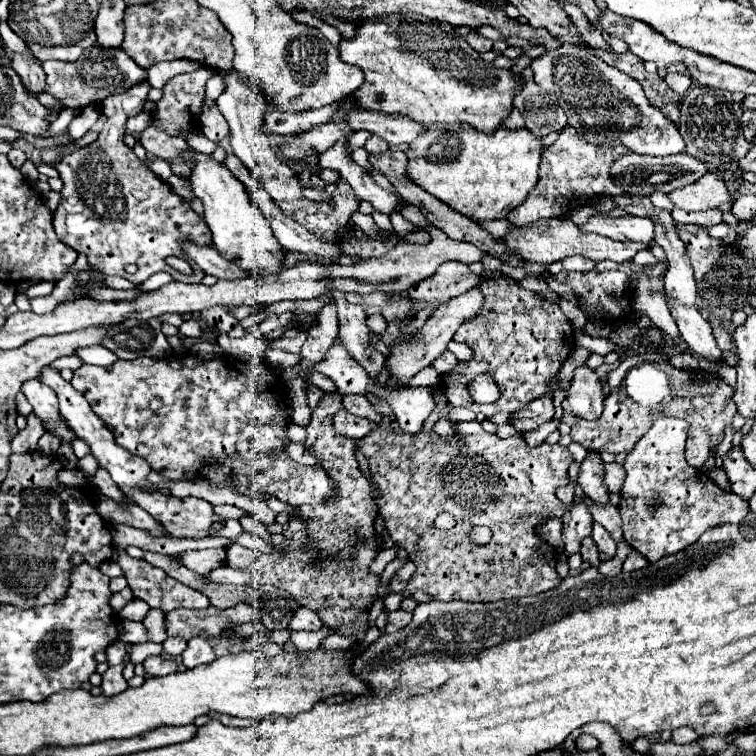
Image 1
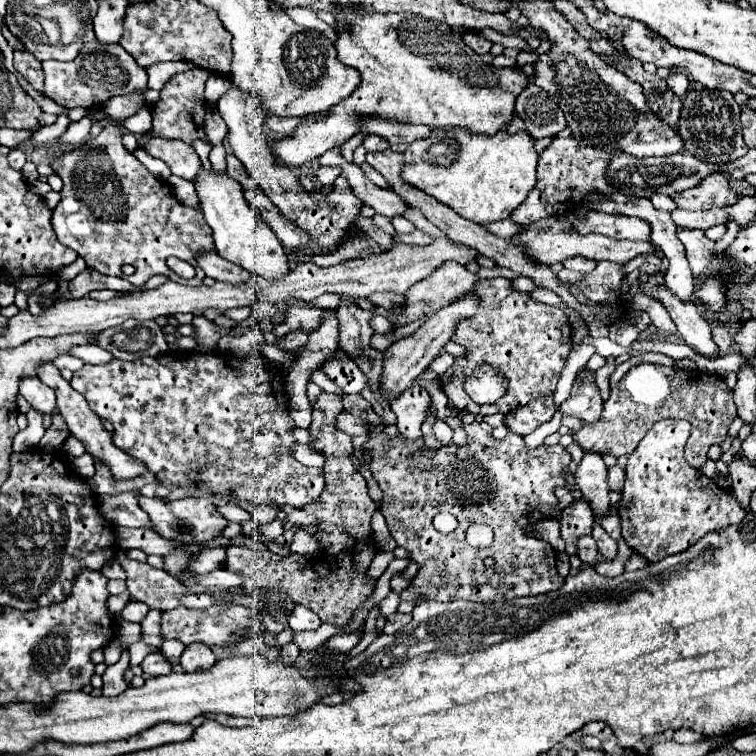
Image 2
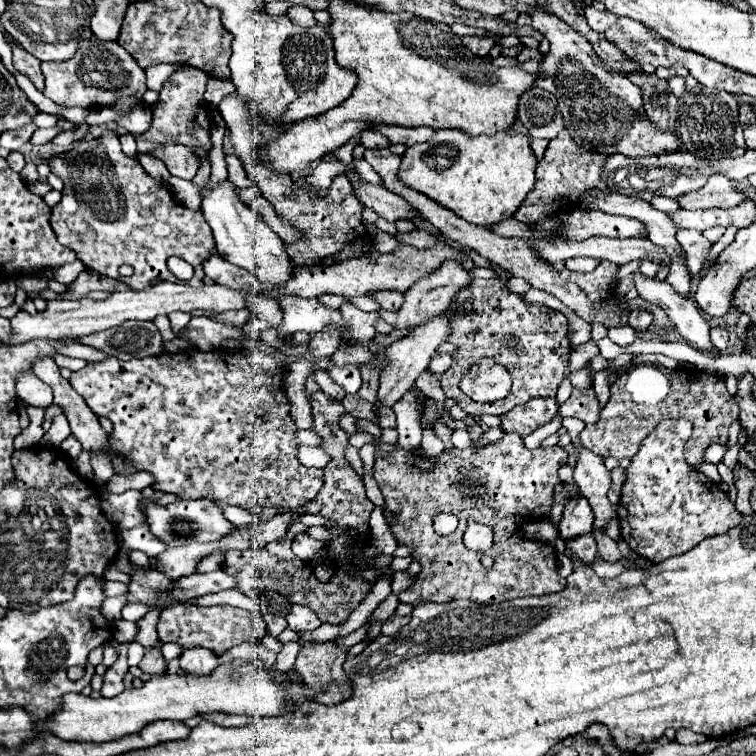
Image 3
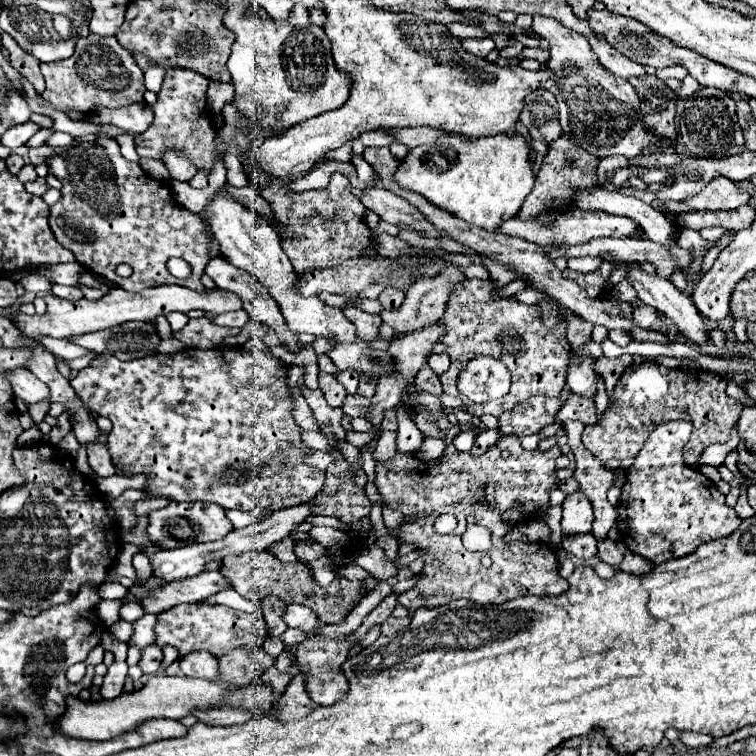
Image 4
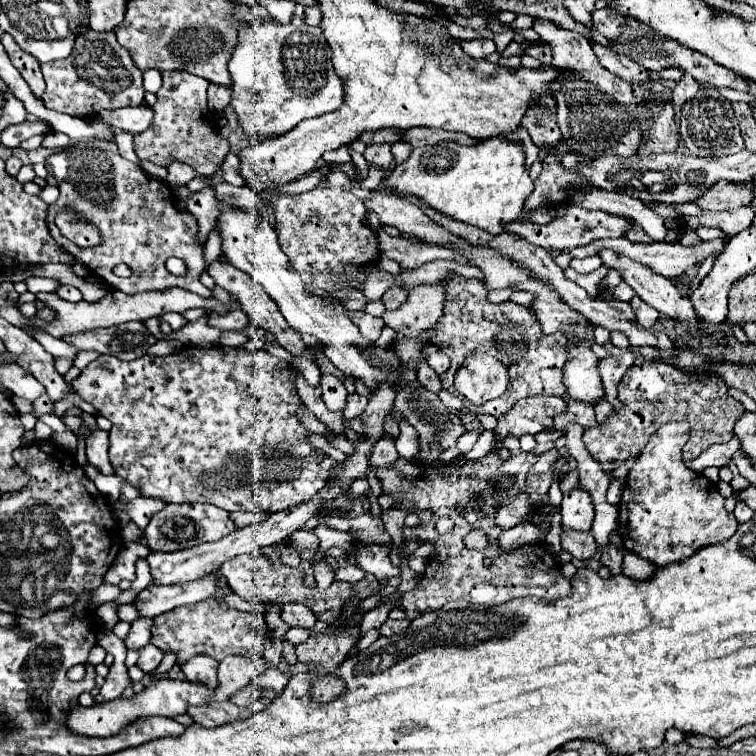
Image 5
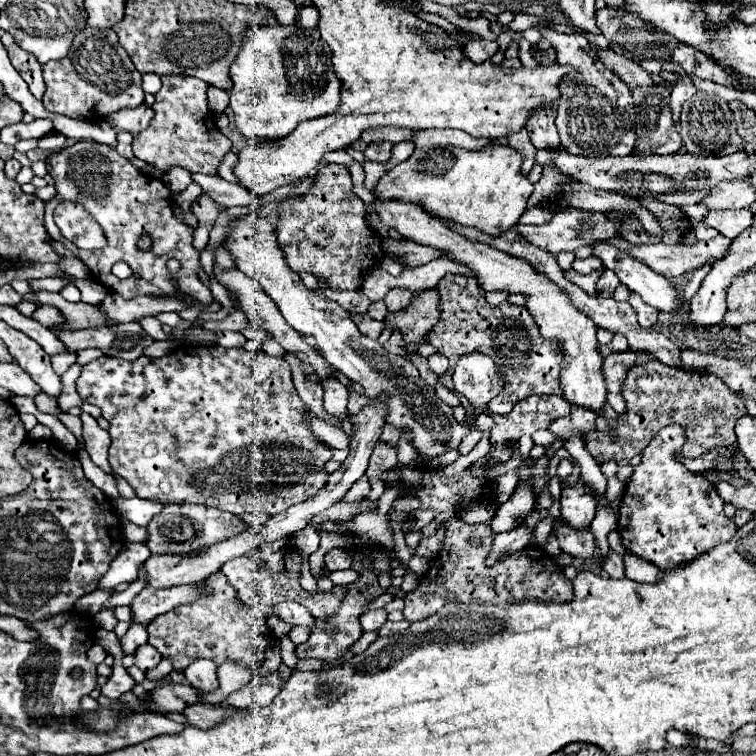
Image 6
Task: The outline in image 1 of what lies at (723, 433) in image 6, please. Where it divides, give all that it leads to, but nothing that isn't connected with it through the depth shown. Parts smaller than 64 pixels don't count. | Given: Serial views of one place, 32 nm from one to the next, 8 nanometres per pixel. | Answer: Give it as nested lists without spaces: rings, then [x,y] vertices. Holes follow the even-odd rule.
[[[640,364],[628,370],[620,390],[612,390],[604,399],[602,416],[598,420],[578,420],[570,436],[582,444],[588,452],[612,452],[628,454],[634,444],[648,432],[656,418],[674,416],[684,418],[690,424],[686,440],[686,462],[692,468],[702,468],[710,458],[710,450],[724,438],[726,426],[732,424],[736,404],[732,400],[734,388],[730,388],[720,376],[700,372],[700,378],[688,370],[678,370],[670,364]]]

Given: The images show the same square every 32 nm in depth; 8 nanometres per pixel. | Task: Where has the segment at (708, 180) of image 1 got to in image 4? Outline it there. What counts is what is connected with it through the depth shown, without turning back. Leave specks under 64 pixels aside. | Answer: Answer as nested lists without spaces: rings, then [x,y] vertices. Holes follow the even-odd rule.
[[[716,178],[700,194],[686,200],[696,210],[734,210],[748,204],[750,192],[736,186],[732,180]]]

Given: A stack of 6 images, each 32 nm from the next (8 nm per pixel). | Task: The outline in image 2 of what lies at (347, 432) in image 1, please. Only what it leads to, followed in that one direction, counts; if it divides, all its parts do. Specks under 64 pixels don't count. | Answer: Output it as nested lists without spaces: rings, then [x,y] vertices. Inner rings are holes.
[[[342,412],[342,414],[338,416],[338,424],[336,424],[336,426],[338,426],[342,432],[346,432],[348,436],[368,434],[366,422],[360,420],[360,418],[356,418],[356,416],[352,416],[352,414],[348,414],[348,412]]]

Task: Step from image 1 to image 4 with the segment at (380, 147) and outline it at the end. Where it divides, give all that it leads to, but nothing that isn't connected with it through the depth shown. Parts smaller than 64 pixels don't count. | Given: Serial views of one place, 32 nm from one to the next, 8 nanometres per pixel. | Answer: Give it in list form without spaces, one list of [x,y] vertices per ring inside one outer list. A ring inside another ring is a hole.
[[[374,130],[360,134],[360,140],[364,146],[388,146],[394,142],[394,138],[386,130]]]

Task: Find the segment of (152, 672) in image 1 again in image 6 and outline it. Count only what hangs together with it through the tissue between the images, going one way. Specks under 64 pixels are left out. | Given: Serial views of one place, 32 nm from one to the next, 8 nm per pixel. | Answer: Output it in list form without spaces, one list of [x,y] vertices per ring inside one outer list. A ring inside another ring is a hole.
[[[142,644],[142,646],[138,646],[136,648],[136,652],[134,652],[134,664],[140,668],[140,670],[150,670],[150,668],[154,668],[160,660],[162,660],[162,656],[160,656],[160,652],[154,648],[154,646],[150,646],[150,644]]]

